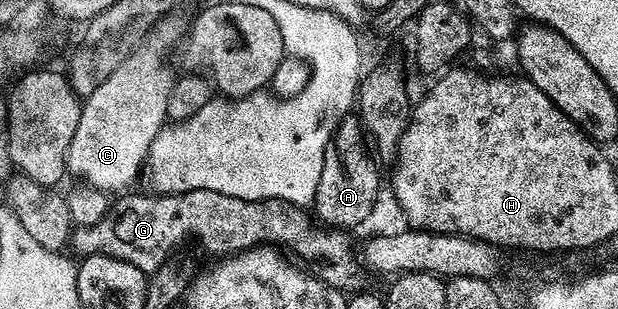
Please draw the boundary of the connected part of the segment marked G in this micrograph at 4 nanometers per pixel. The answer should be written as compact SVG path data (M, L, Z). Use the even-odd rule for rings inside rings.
M196 189L183 195L149 194L131 194L131 199L119 209L115 219L107 218L95 227L83 230L81 234L82 243L87 247L85 250L128 261L128 265L136 265L136 269L149 277L164 266L169 260L166 258L185 239L199 239L208 254L218 255L214 257L229 257L254 247L277 245L315 263L318 278L331 287L346 293L357 288L354 287L358 283L354 276L354 247L346 236L349 234L342 229L327 229L319 225L305 206L285 203L282 199L248 201L208 189Z

